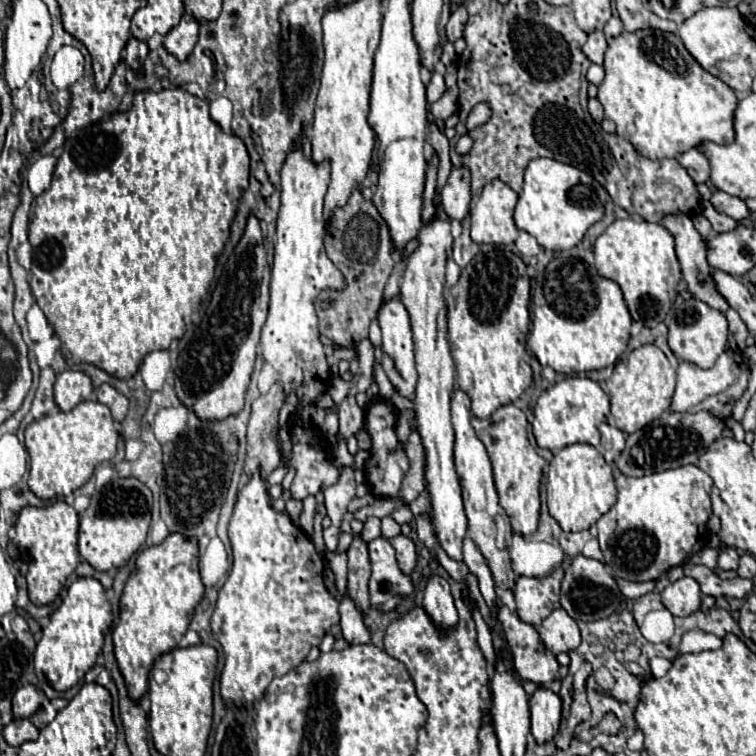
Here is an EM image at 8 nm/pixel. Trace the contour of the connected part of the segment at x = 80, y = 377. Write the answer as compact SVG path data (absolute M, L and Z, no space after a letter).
M65 370L55 382L55 402L61 410L71 410L77 402L93 398L93 382L85 372Z

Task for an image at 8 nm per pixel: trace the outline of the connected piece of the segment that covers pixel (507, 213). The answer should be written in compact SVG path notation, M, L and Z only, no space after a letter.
M491 180L475 206L471 206L471 238L477 244L511 244L519 236L519 228L513 222L513 208L517 204L517 192L501 182Z

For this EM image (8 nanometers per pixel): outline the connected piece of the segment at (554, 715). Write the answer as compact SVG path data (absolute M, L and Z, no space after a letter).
M537 686L537 690L529 696L531 708L531 734L537 744L551 740L559 730L561 720L561 698L545 686Z

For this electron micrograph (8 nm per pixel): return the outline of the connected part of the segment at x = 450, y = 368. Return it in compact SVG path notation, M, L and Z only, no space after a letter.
M433 220L419 232L419 248L409 256L407 268L401 284L401 300L409 310L411 326L413 326L413 342L415 342L415 362L419 372L419 382L413 400L406 399L394 392L391 401L403 411L415 410L417 414L417 430L423 438L427 464L425 464L425 486L429 492L429 506L433 516L433 530L441 544L441 548L453 560L463 560L461 544L467 532L467 518L463 510L461 486L453 466L453 426L449 418L449 396L455 386L455 366L449 354L447 342L447 308L443 300L445 288L445 260L451 248L451 232L449 222Z

